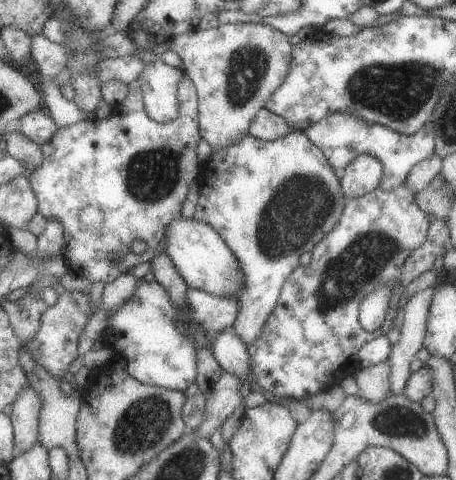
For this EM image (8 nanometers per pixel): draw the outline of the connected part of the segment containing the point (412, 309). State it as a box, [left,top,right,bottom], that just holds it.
[386,286,433,393]

